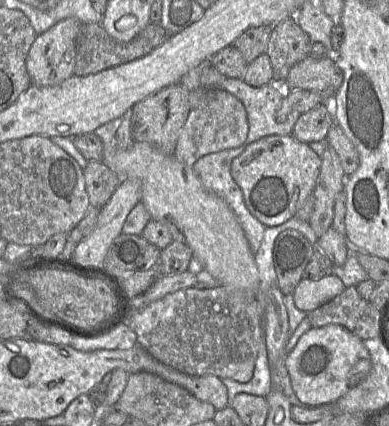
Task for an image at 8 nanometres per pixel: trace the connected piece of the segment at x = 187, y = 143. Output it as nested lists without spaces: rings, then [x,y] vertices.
[[[203,88],[189,92],[190,110],[177,139],[173,156],[192,167],[201,157],[241,146],[248,135],[247,112],[242,102],[222,88]]]

